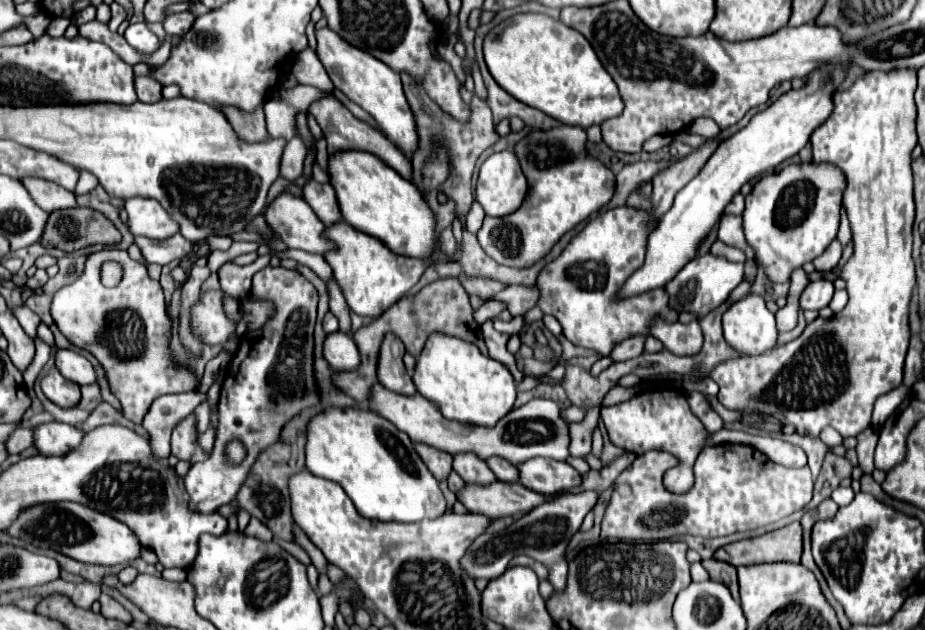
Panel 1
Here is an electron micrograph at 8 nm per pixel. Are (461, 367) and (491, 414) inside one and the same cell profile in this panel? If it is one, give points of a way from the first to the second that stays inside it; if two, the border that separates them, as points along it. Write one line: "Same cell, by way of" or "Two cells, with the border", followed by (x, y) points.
Same cell, by way of (473, 395)

